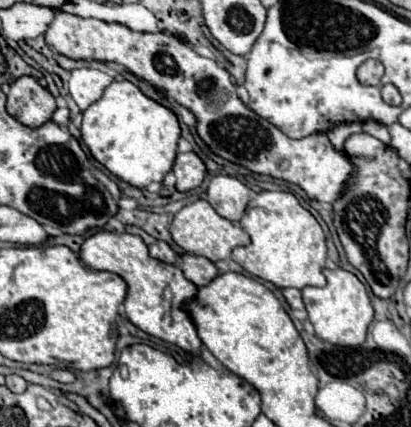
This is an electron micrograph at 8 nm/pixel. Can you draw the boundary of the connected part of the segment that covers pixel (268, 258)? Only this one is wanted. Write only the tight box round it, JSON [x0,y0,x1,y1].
[230,191,328,289]

